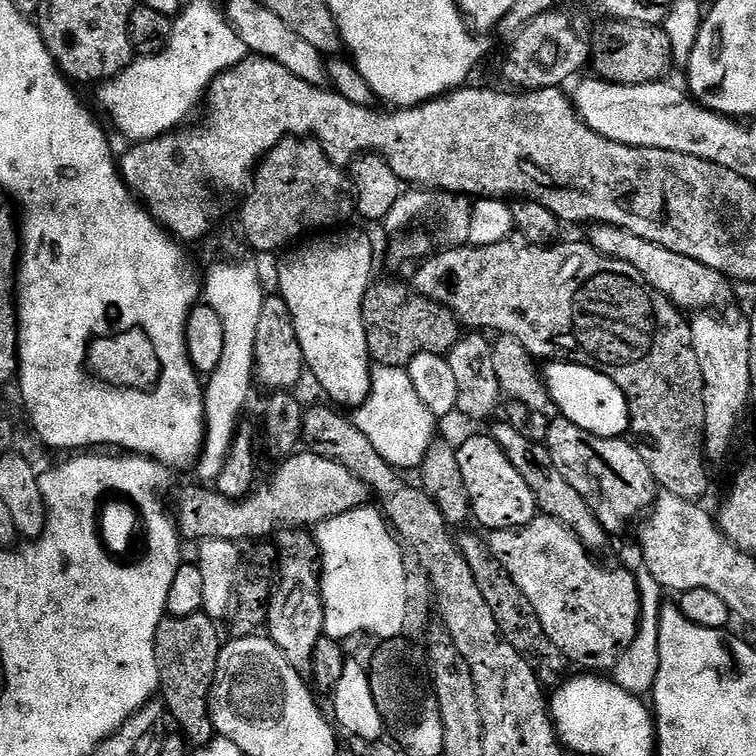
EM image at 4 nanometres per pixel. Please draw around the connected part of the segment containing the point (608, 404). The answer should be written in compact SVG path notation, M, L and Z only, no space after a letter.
M552 362L547 365L547 368L548 393L552 395L555 411L561 417L568 419L584 432L602 439L617 439L629 431L626 398L622 390L618 390L615 382L606 378L606 374L581 364L567 362Z

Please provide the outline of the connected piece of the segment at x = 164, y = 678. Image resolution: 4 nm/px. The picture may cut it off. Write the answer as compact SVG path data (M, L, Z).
M199 611L193 616L168 616L160 623L160 632L156 635L156 657L163 703L171 719L180 723L185 738L196 750L217 739L216 727L210 715L210 693L212 681L216 679L216 669L221 665L220 628L217 621Z

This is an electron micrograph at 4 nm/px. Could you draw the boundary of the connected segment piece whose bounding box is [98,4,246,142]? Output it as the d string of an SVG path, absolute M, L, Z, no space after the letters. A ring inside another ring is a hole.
M192 4L189 8L187 5L187 7L181 11L180 15L175 17L174 35L172 40L168 43L168 49L166 49L165 52L159 52L157 56L141 56L133 59L132 63L129 64L128 67L125 68L124 71L120 72L115 78L103 81L98 88L98 91L100 91L100 104L106 111L109 112L110 115L113 116L114 119L116 119L116 124L120 127L121 134L129 136L129 138L132 139L132 142L157 140L159 136L169 135L169 133L173 130L179 129L181 125L183 125L180 123L182 123L183 120L186 119L187 116L199 106L199 104L201 107L202 101L205 99L208 89L212 87L213 80L215 80L217 76L222 75L223 72L228 71L228 69L235 67L236 64L241 64L245 59L246 49L244 47L244 43L242 42L242 38L238 38L238 34L234 29L232 29L232 25L228 22L227 15L225 15L221 9L219 12L219 10L212 4Z

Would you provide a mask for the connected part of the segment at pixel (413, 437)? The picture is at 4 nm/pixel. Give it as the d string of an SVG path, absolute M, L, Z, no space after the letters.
M373 367L372 389L366 402L355 409L354 423L366 438L370 438L370 442L374 442L374 450L378 450L378 454L398 470L419 469L432 441L438 436L438 417L430 414L422 398L418 398L418 390L414 390L407 368Z

